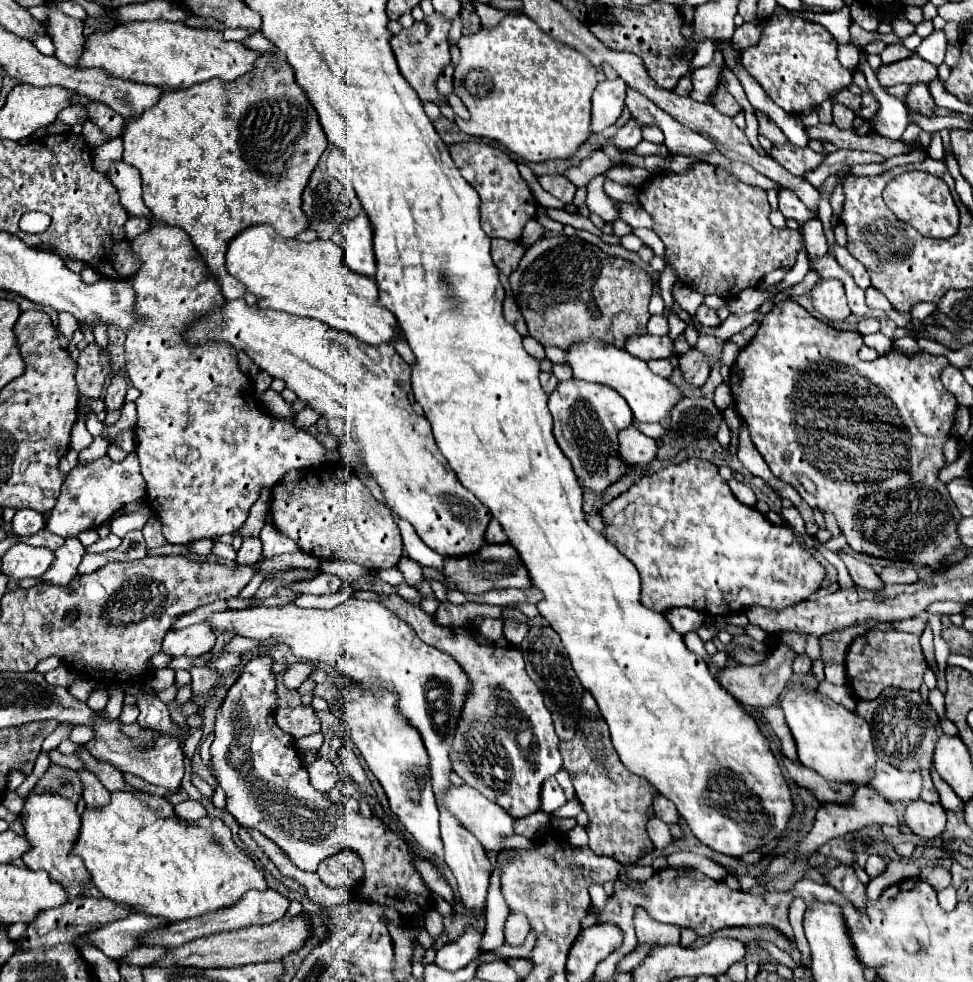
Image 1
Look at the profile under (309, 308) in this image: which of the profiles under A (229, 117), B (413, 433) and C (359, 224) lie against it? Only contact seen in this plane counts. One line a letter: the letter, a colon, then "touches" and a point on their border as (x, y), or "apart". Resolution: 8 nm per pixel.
A: touches (236, 235)
B: touches (324, 323)
C: touches (347, 264)

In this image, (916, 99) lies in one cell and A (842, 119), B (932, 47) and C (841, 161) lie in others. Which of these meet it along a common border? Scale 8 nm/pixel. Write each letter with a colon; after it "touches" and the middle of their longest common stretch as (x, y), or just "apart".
A: apart
B: apart
C: apart

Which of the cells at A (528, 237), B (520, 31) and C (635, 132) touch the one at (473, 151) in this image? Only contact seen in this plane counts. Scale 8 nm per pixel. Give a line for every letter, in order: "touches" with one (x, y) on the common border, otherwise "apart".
A: touches (524, 226)
B: touches (507, 151)
C: apart

